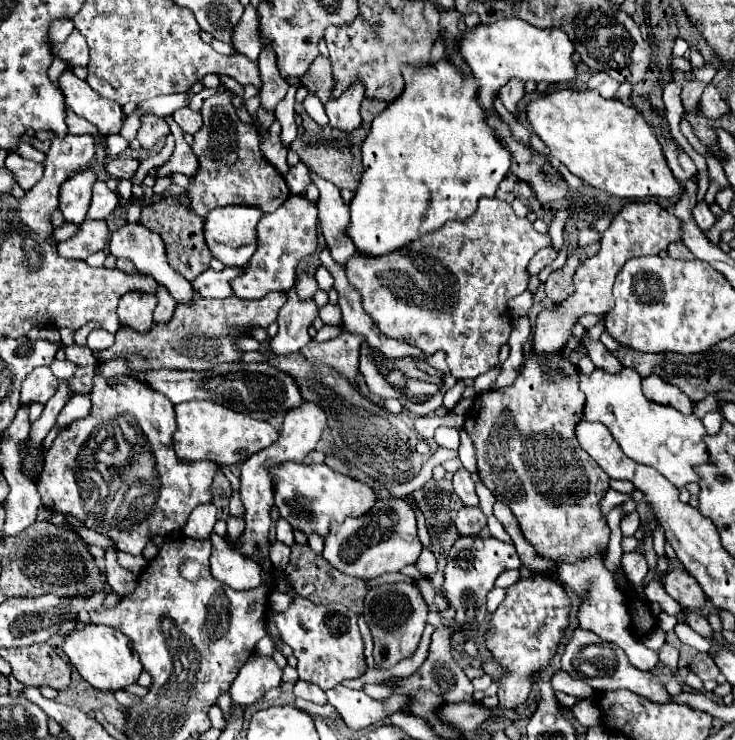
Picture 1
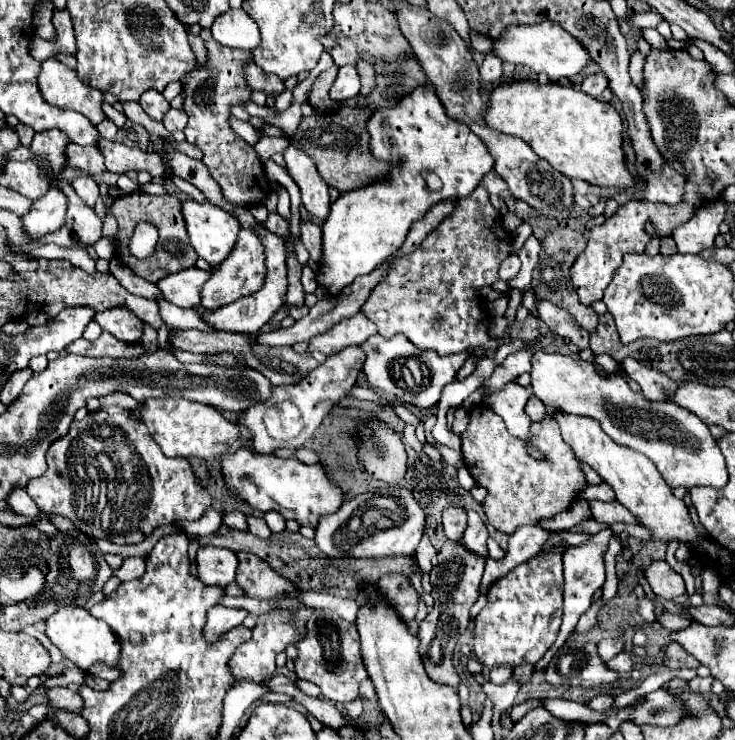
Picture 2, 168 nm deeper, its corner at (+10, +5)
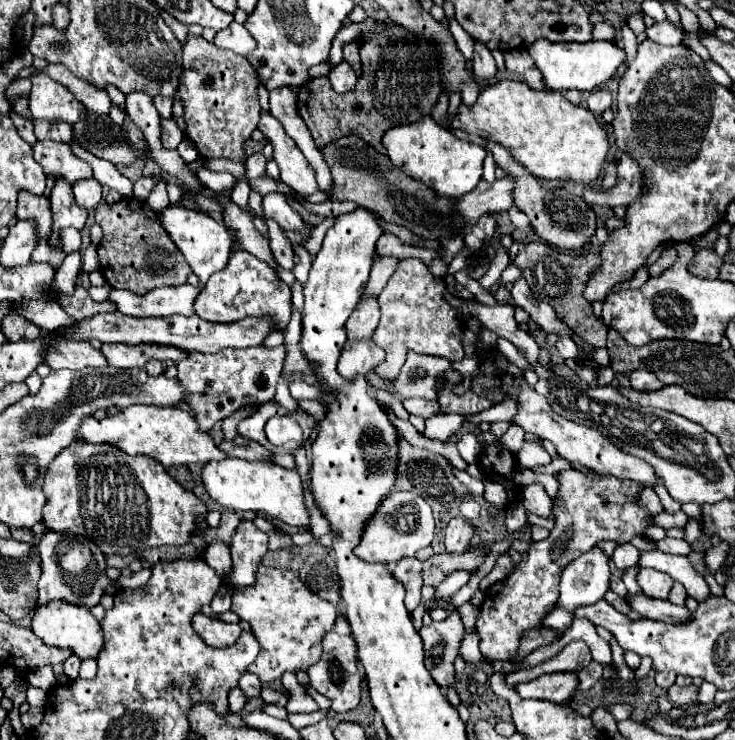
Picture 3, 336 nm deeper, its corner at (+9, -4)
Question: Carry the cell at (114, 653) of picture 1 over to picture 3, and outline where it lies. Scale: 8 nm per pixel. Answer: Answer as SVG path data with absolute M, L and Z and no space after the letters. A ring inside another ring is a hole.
M53 602L53 604L37 606L37 610L31 616L31 630L51 646L71 648L79 658L97 658L97 654L103 648L101 624L93 618L93 614L87 608L81 608L77 604Z

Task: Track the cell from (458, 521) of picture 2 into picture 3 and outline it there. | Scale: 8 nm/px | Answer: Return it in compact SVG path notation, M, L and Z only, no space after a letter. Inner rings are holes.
M451 518L445 530L445 548L451 554L461 554L469 548L471 540L475 536L475 530L471 526L471 522L467 522L465 518Z

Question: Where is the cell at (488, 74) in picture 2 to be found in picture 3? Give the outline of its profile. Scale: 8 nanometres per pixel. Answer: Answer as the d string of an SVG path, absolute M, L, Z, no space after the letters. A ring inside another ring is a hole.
M473 40L473 42L475 42L473 74L479 78L493 78L497 68L495 68L495 60L493 60L489 48L485 48L485 44L481 44L481 40Z

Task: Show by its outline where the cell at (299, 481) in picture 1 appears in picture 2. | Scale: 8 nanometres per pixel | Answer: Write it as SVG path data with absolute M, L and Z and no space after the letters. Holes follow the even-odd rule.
M240 449L222 457L222 473L226 485L248 501L258 511L278 511L284 519L294 519L300 525L316 527L320 515L336 513L344 503L344 493L332 481L324 467L306 465L298 459L282 459L276 455L256 455L250 449Z

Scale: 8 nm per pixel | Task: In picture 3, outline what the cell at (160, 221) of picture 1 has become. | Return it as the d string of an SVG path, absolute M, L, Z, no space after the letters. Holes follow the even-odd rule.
M121 198L115 204L99 204L95 222L103 228L103 238L97 246L99 270L111 288L145 294L159 286L181 286L191 274L183 254L171 242L167 232L145 202L137 198Z

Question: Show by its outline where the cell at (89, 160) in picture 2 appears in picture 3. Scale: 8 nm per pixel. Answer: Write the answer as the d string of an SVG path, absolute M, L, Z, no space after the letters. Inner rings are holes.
M43 140L33 146L35 160L43 166L45 174L51 174L55 178L65 178L69 184L81 180L81 178L91 178L91 166L83 160L79 160L69 144L63 142L53 142L53 140Z

